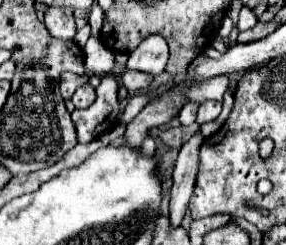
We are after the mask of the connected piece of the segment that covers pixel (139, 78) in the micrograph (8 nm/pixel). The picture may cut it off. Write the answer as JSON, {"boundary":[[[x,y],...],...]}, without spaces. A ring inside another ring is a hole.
{"boundary":[[[125,71],[121,73],[121,83],[127,87],[127,91],[141,91],[147,89],[151,85],[153,77],[147,73],[139,73],[139,71]]]}

